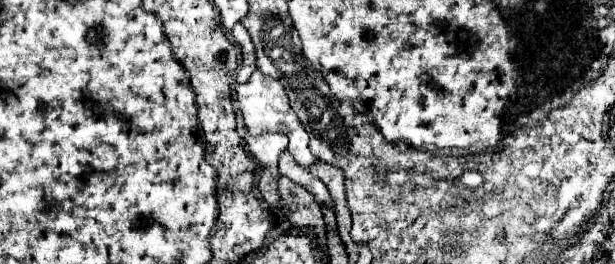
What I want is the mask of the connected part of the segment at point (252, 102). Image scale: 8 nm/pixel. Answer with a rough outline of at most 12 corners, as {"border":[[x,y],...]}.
{"border":[[260,70],[236,86],[252,134],[286,134],[302,168],[314,156],[286,90]]}

